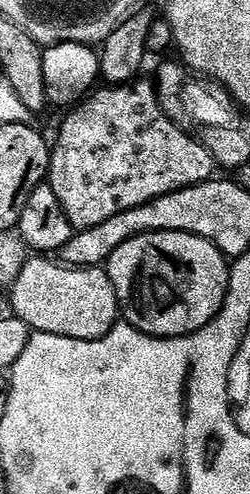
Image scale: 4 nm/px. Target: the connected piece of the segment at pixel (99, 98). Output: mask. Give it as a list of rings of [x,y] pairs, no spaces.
[[[141,82],[105,85],[102,86],[102,91],[99,91],[99,89],[94,90],[88,98],[78,102],[69,111],[71,112],[70,115],[61,123],[61,132],[57,135],[57,144],[54,142],[51,147],[47,182],[51,189],[55,189],[55,197],[59,197],[59,205],[63,205],[63,213],[67,213],[67,221],[71,221],[71,225],[77,231],[86,231],[95,225],[103,225],[103,221],[111,221],[111,217],[115,217],[115,213],[127,213],[127,209],[135,209],[139,205],[149,203],[167,193],[175,193],[175,189],[199,185],[207,182],[208,179],[214,178],[215,164],[212,153],[207,150],[204,143],[200,143],[198,139],[193,138],[186,128],[175,125],[165,116],[165,110],[161,107],[161,102],[157,100],[156,86],[152,82]]]

